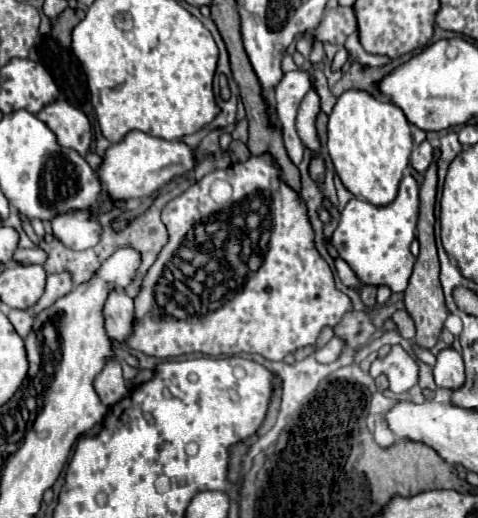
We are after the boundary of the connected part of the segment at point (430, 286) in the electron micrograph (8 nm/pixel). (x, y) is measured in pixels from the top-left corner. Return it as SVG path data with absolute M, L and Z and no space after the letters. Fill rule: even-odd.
M435 150L435 158L431 162L431 166L425 172L425 180L421 184L419 190L419 198L421 198L421 208L419 208L419 222L417 222L417 240L421 246L421 252L417 256L409 286L405 290L405 308L411 314L411 318L415 320L417 326L417 336L415 342L421 348L433 348L439 340L441 328L445 324L447 318L447 308L445 308L445 300L443 300L443 290L439 284L439 260L437 260L437 248L435 248L435 234L433 234L433 224L435 224L435 216L433 216L433 208L435 208L435 192L437 192L437 170L435 170L435 162L439 158L439 150Z

